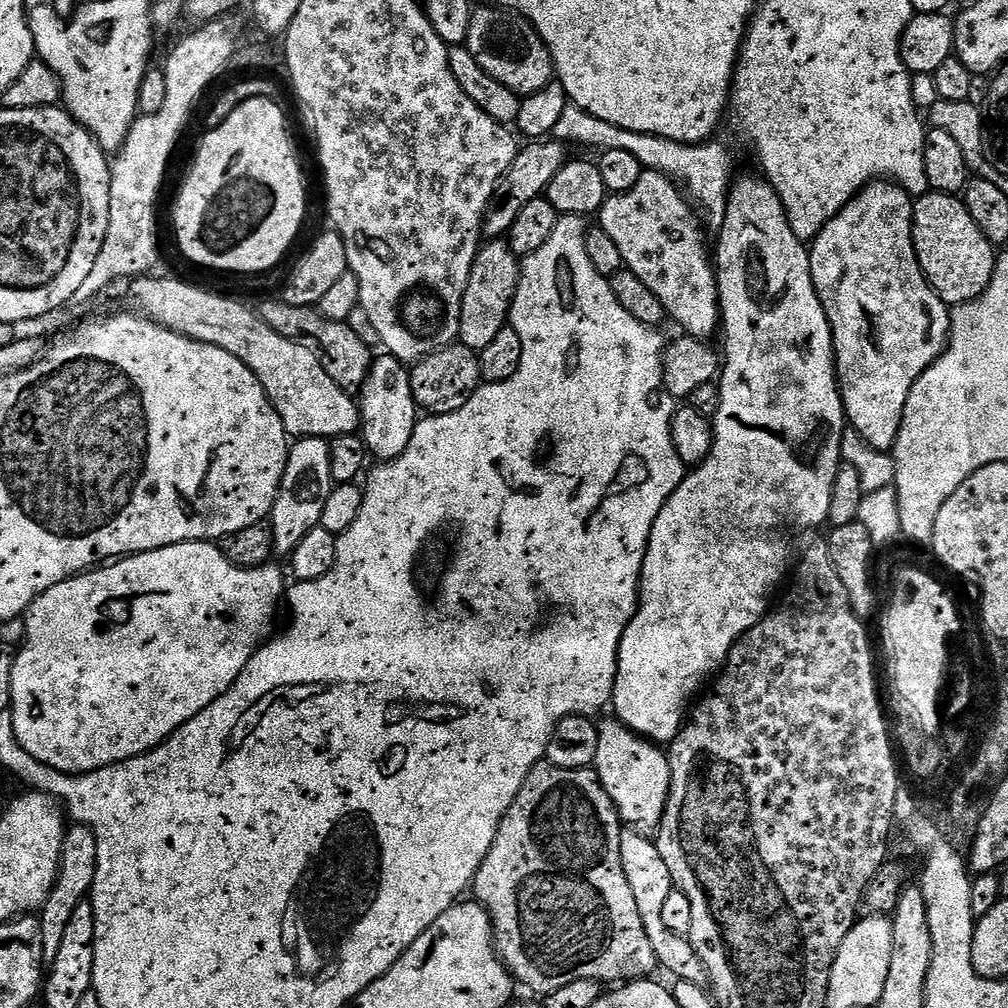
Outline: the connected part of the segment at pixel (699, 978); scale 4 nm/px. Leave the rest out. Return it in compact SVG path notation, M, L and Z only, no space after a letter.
M631 830L621 831L620 845L622 846L622 870L626 872L626 882L630 884L630 891L634 894L638 914L642 914L642 926L646 926L646 938L650 938L650 946L654 946L657 965L661 969L665 968L677 981L685 980L707 985L708 972L704 969L704 963L698 958L688 937L674 934L662 922L662 906L674 889L670 869L666 866L666 862L662 862L662 854L658 854L655 843L649 837Z

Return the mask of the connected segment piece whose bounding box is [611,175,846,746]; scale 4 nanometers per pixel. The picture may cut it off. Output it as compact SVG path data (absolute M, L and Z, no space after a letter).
M744 176L741 180L739 177L728 189L728 205L722 226L718 229L717 236L720 237L716 240L716 248L714 244L716 289L720 295L720 324L722 336L724 332L724 348L722 347L722 367L718 377L720 405L712 420L712 453L685 475L678 490L674 490L666 506L662 506L658 518L654 518L648 549L644 555L644 565L640 571L638 607L622 634L620 654L616 657L616 689L612 691L611 702L611 707L616 708L615 719L621 720L636 736L660 746L671 745L676 739L694 697L709 683L710 677L719 673L728 663L728 655L733 646L759 620L768 615L770 611L768 599L772 596L772 588L779 586L780 579L788 568L788 532L808 532L819 524L822 526L828 524L830 498L834 494L834 478L842 463L840 443L846 429L844 399L840 396L836 382L836 354L832 351L832 328L828 325L822 302L816 296L810 274L809 249L794 234L778 194L768 185L767 180L756 176Z

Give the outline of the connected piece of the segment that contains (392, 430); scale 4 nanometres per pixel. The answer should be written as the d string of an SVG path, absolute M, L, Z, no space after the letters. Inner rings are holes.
M377 355L366 382L358 389L358 407L359 431L363 435L369 457L376 462L396 460L406 450L406 446L410 446L410 438L418 423L418 409L414 402L409 369L390 355Z

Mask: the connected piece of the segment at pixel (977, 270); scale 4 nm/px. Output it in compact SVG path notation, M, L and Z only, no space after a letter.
M930 190L925 196L919 197L912 205L912 237L916 257L924 276L928 279L928 285L936 291L945 304L949 306L965 304L981 296L990 286L990 278L996 269L998 252L984 237L982 230L974 226L974 218L970 218L960 196L948 196L945 192Z

